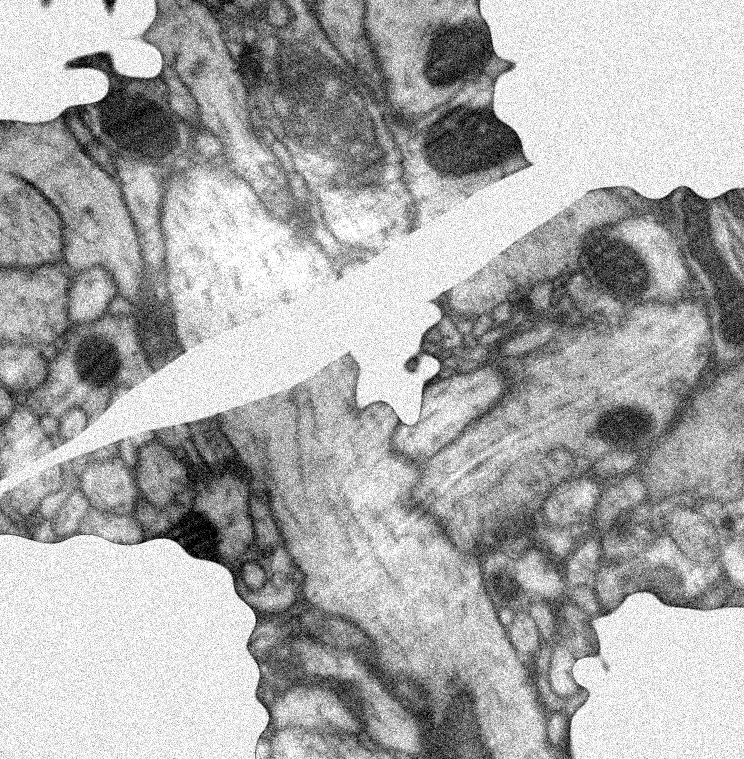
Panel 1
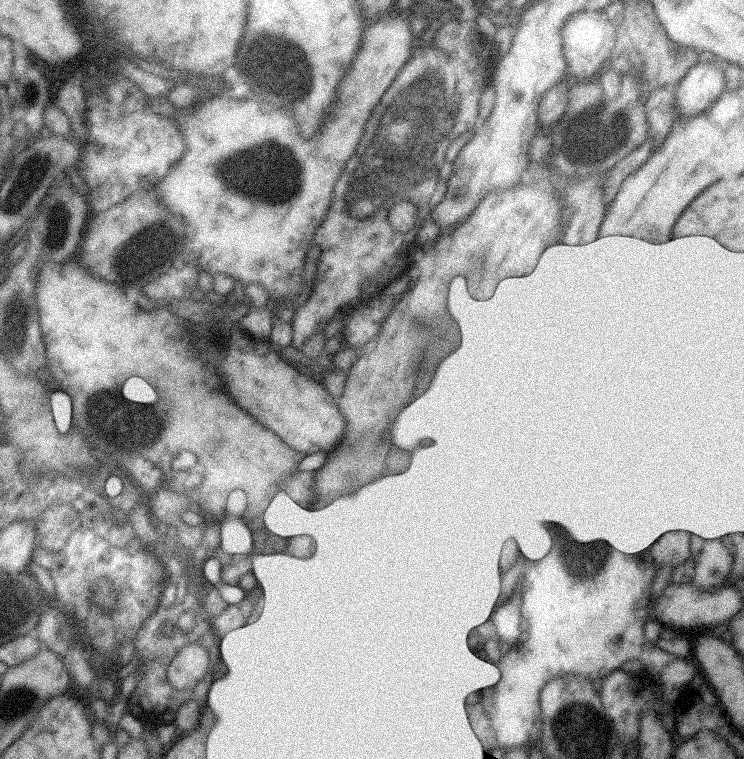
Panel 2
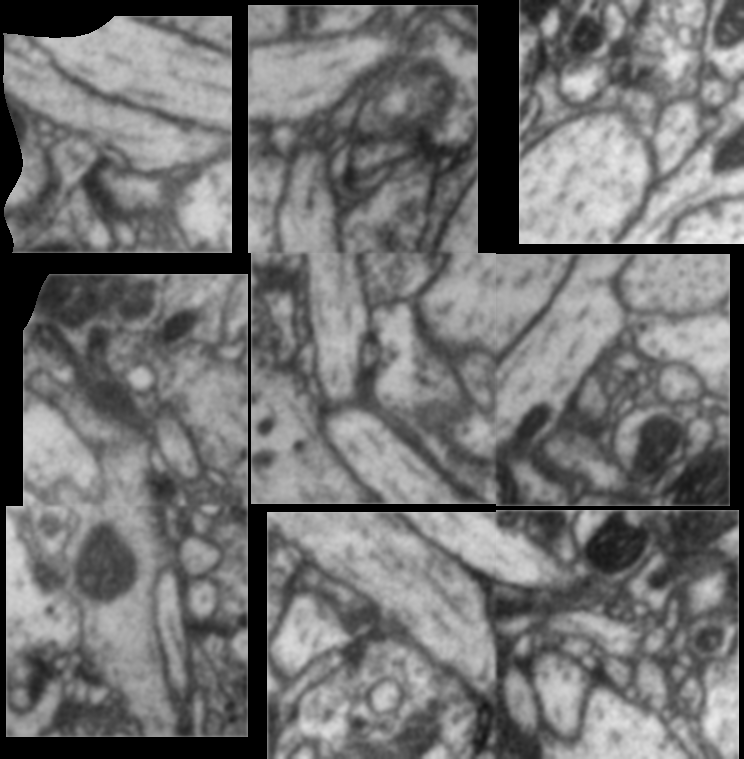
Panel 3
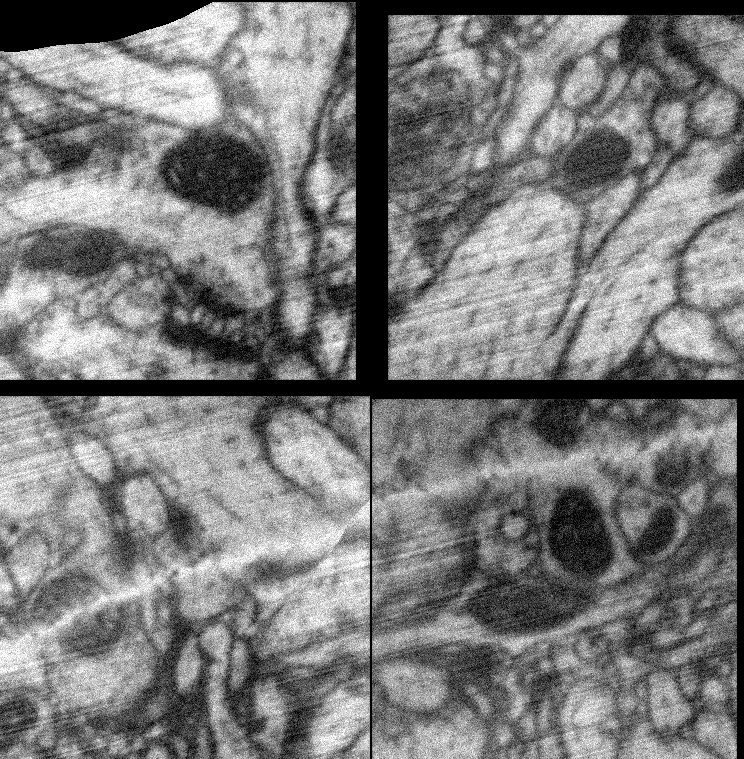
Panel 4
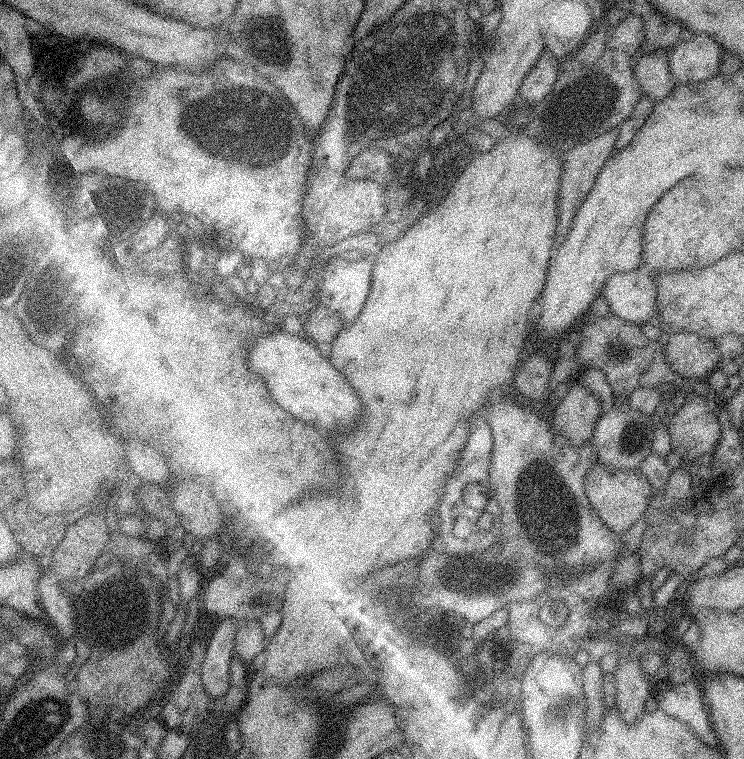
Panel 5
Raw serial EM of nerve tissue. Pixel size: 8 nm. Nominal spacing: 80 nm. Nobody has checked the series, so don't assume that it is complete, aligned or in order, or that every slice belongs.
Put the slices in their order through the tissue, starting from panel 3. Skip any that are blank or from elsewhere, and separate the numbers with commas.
3, 4, 5, 1, 2

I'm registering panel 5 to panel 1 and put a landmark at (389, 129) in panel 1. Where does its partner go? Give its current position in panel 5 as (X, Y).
(329, 111)

